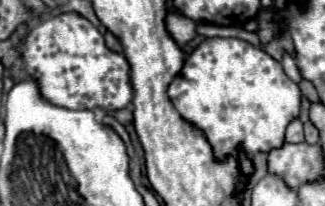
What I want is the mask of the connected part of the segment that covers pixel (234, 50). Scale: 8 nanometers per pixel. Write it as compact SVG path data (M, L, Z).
M210 37L204 39L184 61L180 73L172 79L168 87L168 97L174 109L188 121L192 127L198 127L208 143L214 149L214 157L224 161L228 155L238 155L244 151L252 157L258 151L272 151L284 145L284 133L290 121L298 119L302 93L298 85L284 73L280 61L272 59L260 47L254 47L236 37Z

